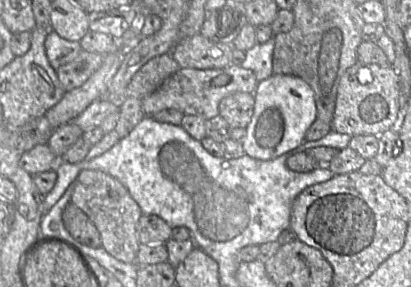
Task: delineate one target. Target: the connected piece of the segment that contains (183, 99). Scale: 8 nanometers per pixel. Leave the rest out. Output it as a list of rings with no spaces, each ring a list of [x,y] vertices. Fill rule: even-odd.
[[[233,64],[217,69],[181,68],[166,79],[155,92],[144,97],[141,105],[146,115],[174,109],[185,115],[199,116],[207,120],[219,116],[219,103],[224,97],[237,92],[253,93],[258,82],[251,70]]]

